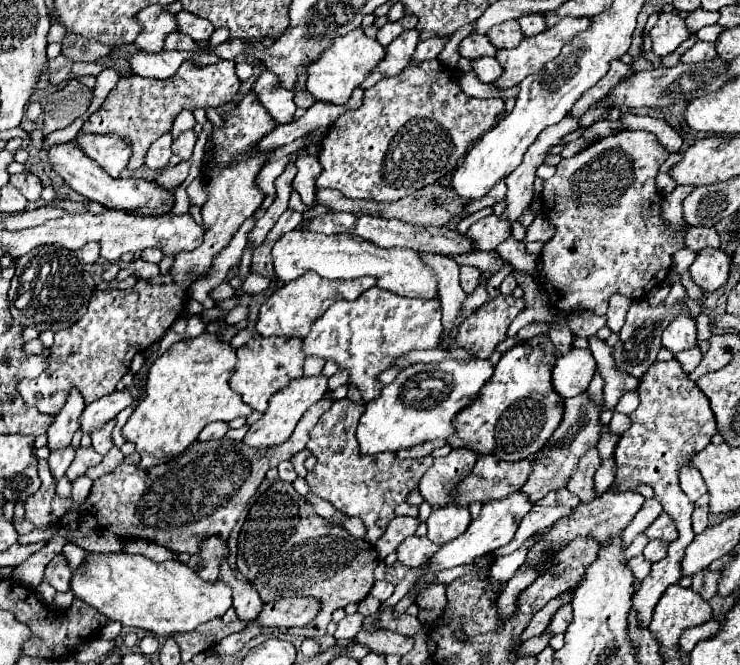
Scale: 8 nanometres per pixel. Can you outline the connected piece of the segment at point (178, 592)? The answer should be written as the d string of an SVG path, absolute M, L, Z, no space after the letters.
M89 553L83 567L85 571L81 573L81 569L77 569L71 579L75 597L95 607L109 621L119 621L125 627L141 627L155 635L169 637L193 631L209 619L223 617L231 607L233 593L227 583L207 583L177 559L155 563L143 555Z

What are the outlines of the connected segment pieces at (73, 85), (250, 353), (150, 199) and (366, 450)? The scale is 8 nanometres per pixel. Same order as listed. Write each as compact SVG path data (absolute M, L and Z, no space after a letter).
M71 79L67 87L55 91L47 97L43 107L43 137L55 129L65 129L77 117L81 117L91 103L91 89L81 85L77 79Z
M251 337L243 347L237 349L237 365L231 371L229 377L229 387L237 391L251 409L255 411L267 411L267 401L273 393L289 385L291 379L297 379L303 375L303 339L301 337L291 337L291 339L281 339L281 337Z
M75 141L51 147L47 157L49 157L53 169L65 179L65 183L73 191L81 193L89 201L105 205L107 209L125 211L125 213L139 215L139 217L161 217L161 215L171 213L171 209L175 205L175 197L169 191L159 189L159 185L155 185L151 181L135 179L135 177L129 177L129 179L113 179L113 177L109 177L103 169L99 169L99 165L95 165L95 161L85 157L85 153L75 145Z
M443 359L439 363L415 363L403 369L391 385L385 385L381 397L365 405L357 427L357 441L363 455L375 455L383 451L399 451L431 439L447 439L453 429L453 417L465 409L479 389L493 375L493 363L489 359Z

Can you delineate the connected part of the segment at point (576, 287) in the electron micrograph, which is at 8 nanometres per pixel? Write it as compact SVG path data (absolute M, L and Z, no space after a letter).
M625 129L595 141L569 159L561 159L557 173L543 181L541 197L545 203L545 215L555 225L555 235L543 247L543 269L539 277L553 307L565 313L587 309L595 315L605 315L613 293L639 299L665 279L673 253L685 249L683 233L689 229L687 225L681 231L667 229L667 223L661 217L663 196L655 187L655 177L667 157L667 149L659 145L653 133Z

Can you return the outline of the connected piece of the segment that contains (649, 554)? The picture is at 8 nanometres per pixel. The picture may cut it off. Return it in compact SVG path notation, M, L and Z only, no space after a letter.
M653 539L647 543L647 547L643 549L643 555L647 561L655 563L655 561L661 561L665 555L667 555L667 543L659 541L659 539Z

